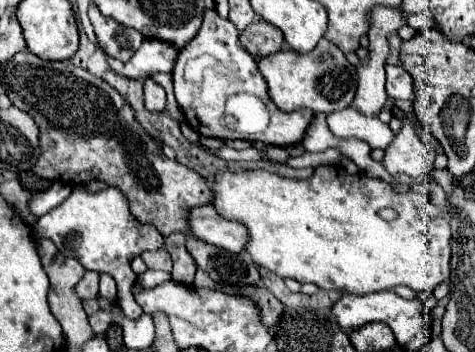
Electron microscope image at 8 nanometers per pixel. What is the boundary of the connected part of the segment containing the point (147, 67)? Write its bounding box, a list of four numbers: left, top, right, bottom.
[105,38,179,80]

